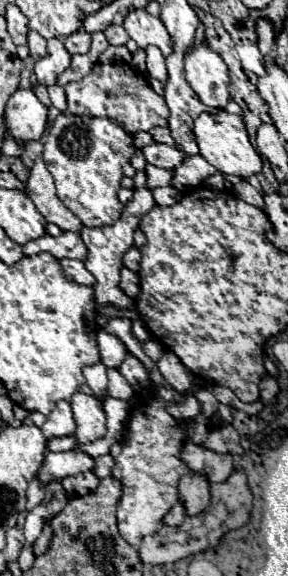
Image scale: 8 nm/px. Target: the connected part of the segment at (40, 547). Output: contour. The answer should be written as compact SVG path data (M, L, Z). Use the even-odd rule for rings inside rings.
M45 523L45 527L43 527L43 535L37 539L37 543L35 543L35 553L37 555L41 555L41 553L45 553L47 551L47 547L49 547L49 539L51 539L51 527L49 527L49 523Z

